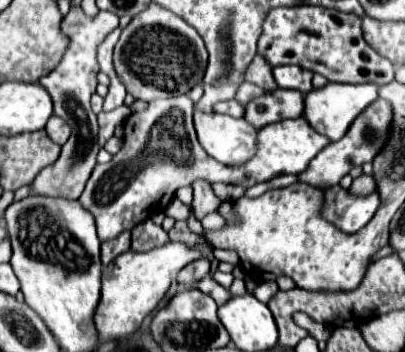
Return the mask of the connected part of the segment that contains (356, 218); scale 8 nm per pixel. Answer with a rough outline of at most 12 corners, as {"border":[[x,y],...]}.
{"border":[[340,185],[324,199],[324,217],[344,233],[368,225],[378,193],[348,195]]}

